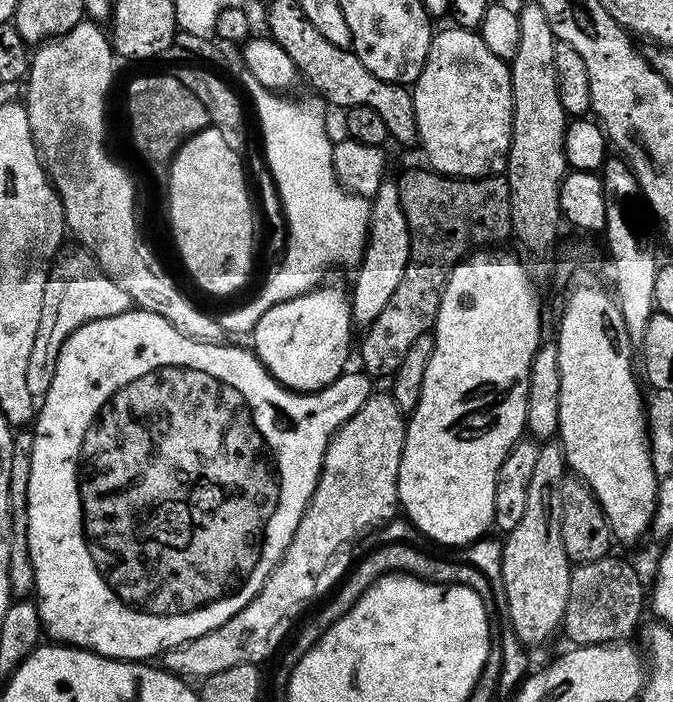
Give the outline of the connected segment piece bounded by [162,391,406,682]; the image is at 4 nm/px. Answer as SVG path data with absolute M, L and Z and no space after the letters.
M387 391L379 392L369 396L368 401L335 432L332 441L326 446L322 470L312 500L298 522L298 530L294 530L294 538L290 546L286 546L278 566L274 566L262 590L258 590L258 594L254 594L254 598L250 598L250 602L246 602L246 606L242 606L242 610L238 610L238 614L234 614L230 622L222 622L218 630L210 630L198 638L167 648L162 654L164 671L173 672L174 675L187 678L192 682L203 682L221 670L230 670L230 666L239 664L260 666L267 656L275 657L278 652L276 647L280 643L283 645L289 639L293 629L297 627L296 619L300 615L303 617L309 611L308 604L315 605L341 583L346 568L340 564L332 568L332 563L336 560L336 552L342 551L351 540L358 539L363 532L386 523L395 512L398 512L400 502L398 466L402 462L406 413L398 410L398 402L394 402L394 398Z

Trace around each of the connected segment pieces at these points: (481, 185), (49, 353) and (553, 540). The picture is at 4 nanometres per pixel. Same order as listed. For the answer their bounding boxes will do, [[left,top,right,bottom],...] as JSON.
[[358,166,512,378],[26,250,133,398],[502,439,573,646]]

